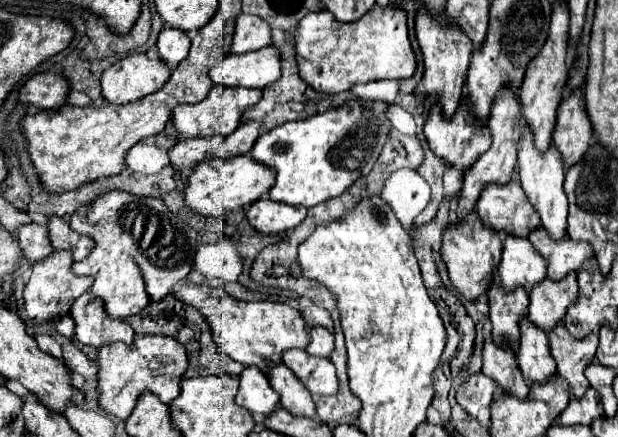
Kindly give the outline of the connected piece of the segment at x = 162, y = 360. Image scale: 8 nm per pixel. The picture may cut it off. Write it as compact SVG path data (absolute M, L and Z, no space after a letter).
M142 336L136 338L132 346L126 344L110 344L98 350L98 404L108 414L128 420L136 400L144 392L156 394L164 404L170 404L180 394L180 380L188 368L184 346L178 340L164 336Z

